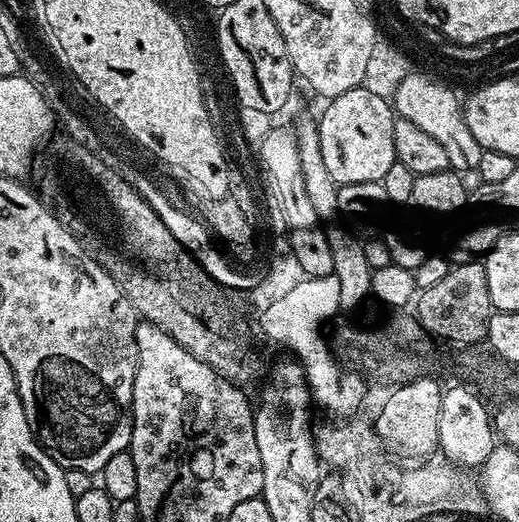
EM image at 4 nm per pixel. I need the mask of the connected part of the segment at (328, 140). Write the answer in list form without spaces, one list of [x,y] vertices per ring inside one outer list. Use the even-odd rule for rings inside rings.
[[[365,86],[347,89],[324,104],[325,112],[316,120],[323,165],[338,185],[379,183],[387,169],[397,162],[395,153],[394,108],[389,99],[371,93]]]

